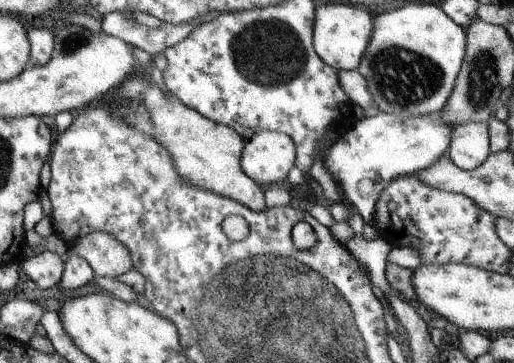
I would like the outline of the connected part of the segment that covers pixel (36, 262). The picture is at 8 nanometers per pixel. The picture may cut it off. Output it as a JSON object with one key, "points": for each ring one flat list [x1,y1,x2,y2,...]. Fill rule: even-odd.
{"points":[[54,252,32,254,18,264,21,276,30,279,39,289,56,285,63,272,64,259]]}

